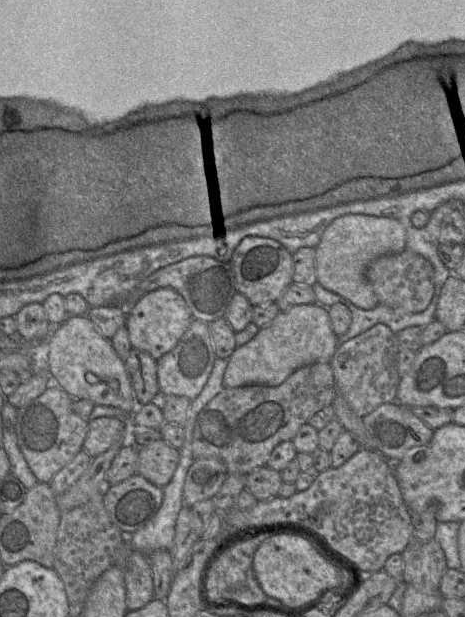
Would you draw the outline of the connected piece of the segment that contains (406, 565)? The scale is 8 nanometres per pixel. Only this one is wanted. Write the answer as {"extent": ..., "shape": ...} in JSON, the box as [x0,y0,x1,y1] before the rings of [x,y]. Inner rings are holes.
{"extent":[402,536,447,594],"shape":[[[412,536],[402,557],[403,582],[425,594],[439,592],[440,580],[447,565],[444,552],[435,539]]]}

